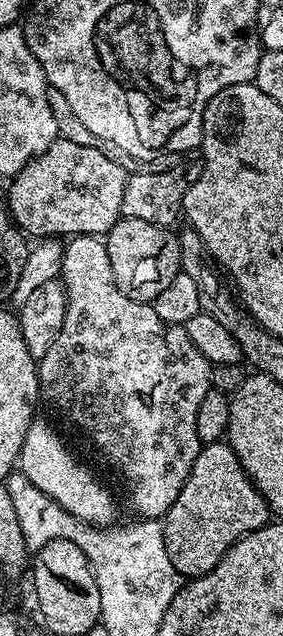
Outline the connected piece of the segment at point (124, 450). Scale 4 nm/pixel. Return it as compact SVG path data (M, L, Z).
M74 235L64 244L64 251L61 259L61 273L59 281L65 286L65 296L67 297L67 313L63 317L63 329L59 329L59 337L55 337L55 341L51 341L51 349L47 349L47 353L39 361L37 369L37 378L41 381L40 394L66 419L69 423L74 423L99 450L105 454L105 459L114 467L115 470L121 474L121 479L125 482L125 491L129 494L129 507L134 511L134 516L140 517L141 519L156 519L160 520L166 515L171 509L171 505L175 505L175 497L179 497L179 489L183 489L183 485L187 481L187 477L191 473L191 465L195 465L195 457L199 457L199 453L202 449L202 441L199 437L199 429L195 429L195 420L199 417L199 405L203 405L203 397L207 397L207 393L211 390L211 384L213 381L213 368L214 364L207 361L207 357L203 357L203 353L199 353L199 349L195 349L195 345L191 345L191 337L187 337L184 326L181 325L170 325L164 323L159 317L159 313L155 313L155 309L152 305L147 303L140 303L139 301L131 301L123 293L119 293L119 289L115 285L115 277L111 273L111 257L107 257L107 249L105 248L104 242L96 235Z

